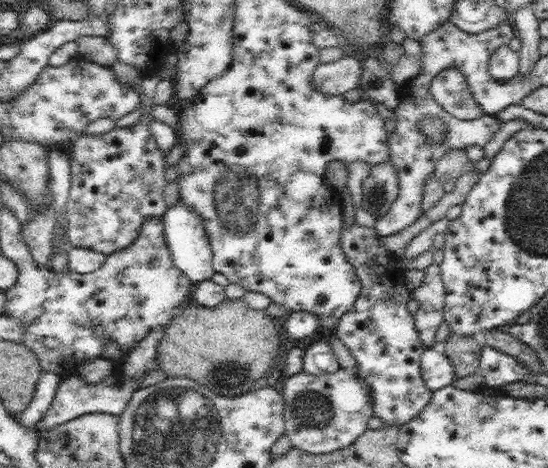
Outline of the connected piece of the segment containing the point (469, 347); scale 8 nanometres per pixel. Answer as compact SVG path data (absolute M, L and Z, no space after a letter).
M452 333L443 342L441 349L453 364L457 379L478 372L481 346L473 336Z

